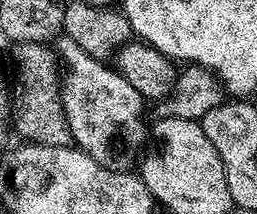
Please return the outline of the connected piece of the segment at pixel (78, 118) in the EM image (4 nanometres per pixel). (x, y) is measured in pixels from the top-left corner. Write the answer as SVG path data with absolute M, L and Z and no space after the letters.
M59 36L56 50L61 60L67 66L70 64L70 74L65 74L62 86L62 105L75 146L104 168L120 173L133 170L143 156L142 144L148 141L148 121L146 125L142 118L144 98L140 91L136 91L117 68L108 69L107 64L88 55L71 37Z

